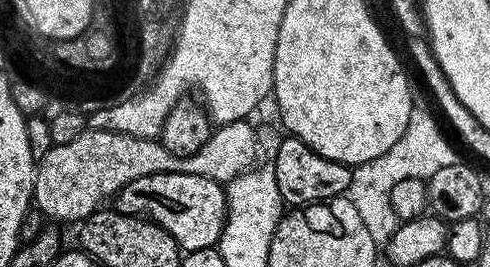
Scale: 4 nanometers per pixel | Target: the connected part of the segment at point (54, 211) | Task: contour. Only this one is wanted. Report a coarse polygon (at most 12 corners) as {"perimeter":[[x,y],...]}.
{"perimeter":[[247,119],[190,157],[158,138],[88,128],[34,167],[33,205],[82,223],[132,180],[229,184],[256,163]]}

